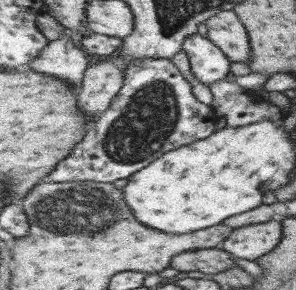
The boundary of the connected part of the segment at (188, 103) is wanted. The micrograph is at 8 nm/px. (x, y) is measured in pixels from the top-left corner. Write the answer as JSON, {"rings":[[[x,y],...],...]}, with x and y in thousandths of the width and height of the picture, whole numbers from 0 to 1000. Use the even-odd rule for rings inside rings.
{"rings":[[[476,197],[463,203],[456,217],[443,217],[436,231],[422,231],[419,241],[419,300],[405,310],[405,321],[382,341],[378,366],[334,414],[314,424],[311,438],[301,441],[294,469],[280,479],[280,490],[250,510],[250,521],[223,552],[213,552],[179,597],[166,603],[172,631],[226,631],[226,628],[297,628],[324,624],[334,631],[389,631],[395,617],[432,617],[443,603],[456,603],[463,590],[490,583],[510,562],[537,552],[551,534],[568,531],[591,514],[662,493],[686,479],[703,476],[733,445],[733,424],[740,424],[743,400],[730,390],[720,366],[696,362],[659,334],[652,324],[652,290],[645,290],[611,245],[605,231],[584,217],[578,200],[557,197],[557,203],[537,203],[530,197]]]}

